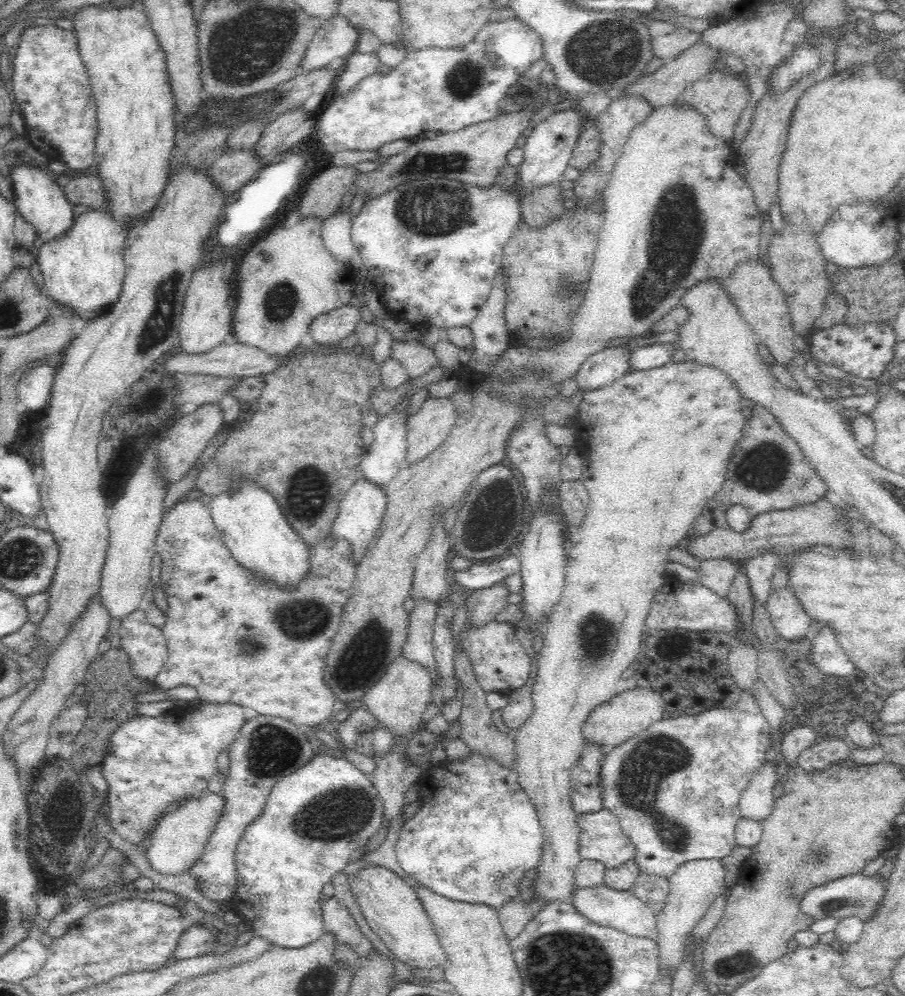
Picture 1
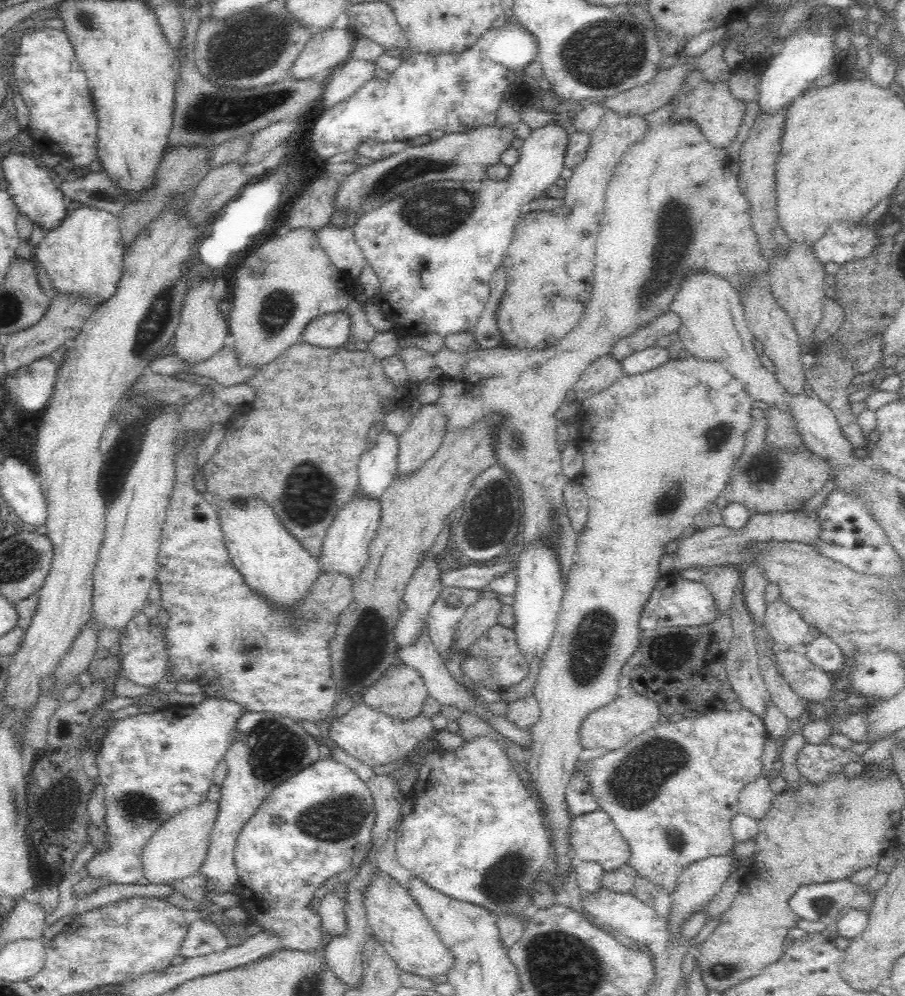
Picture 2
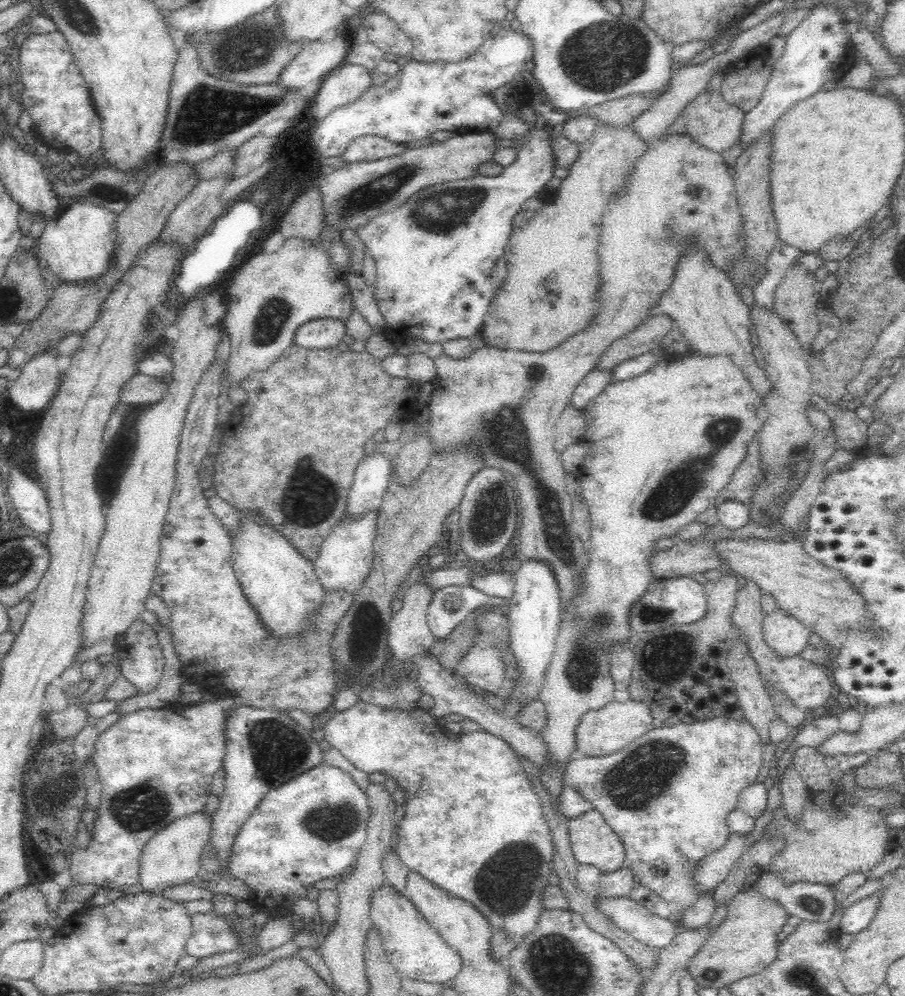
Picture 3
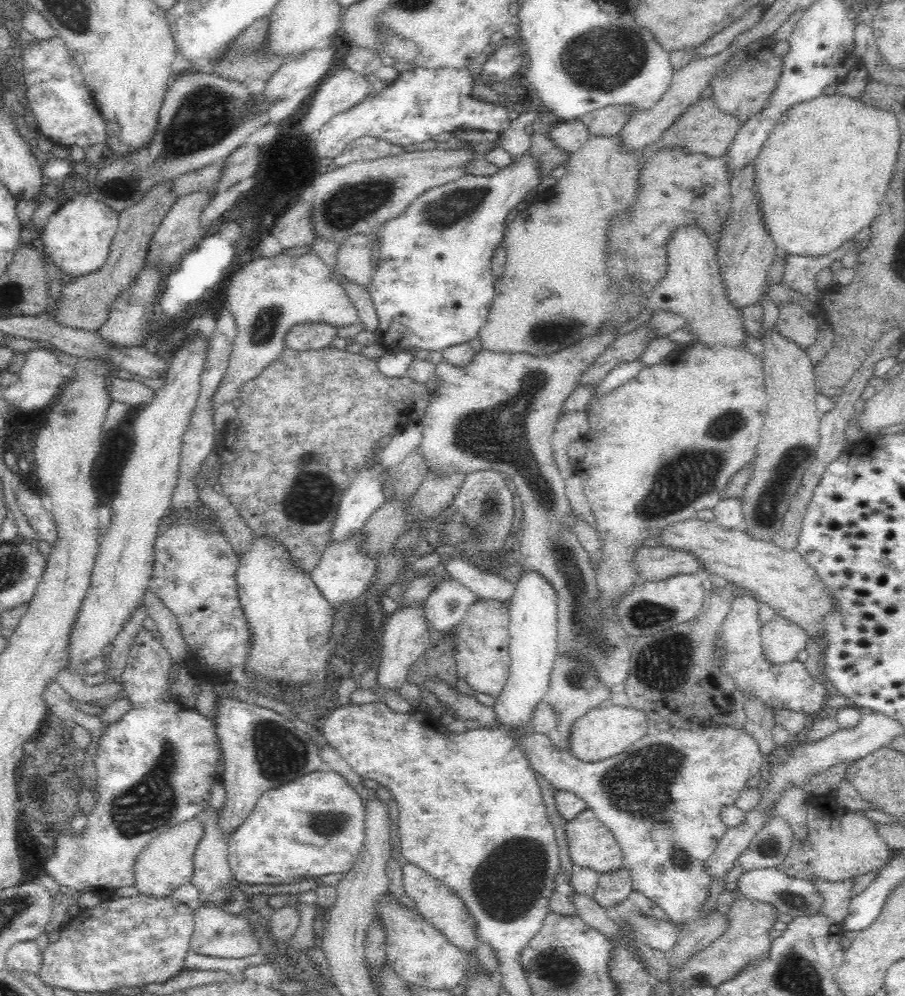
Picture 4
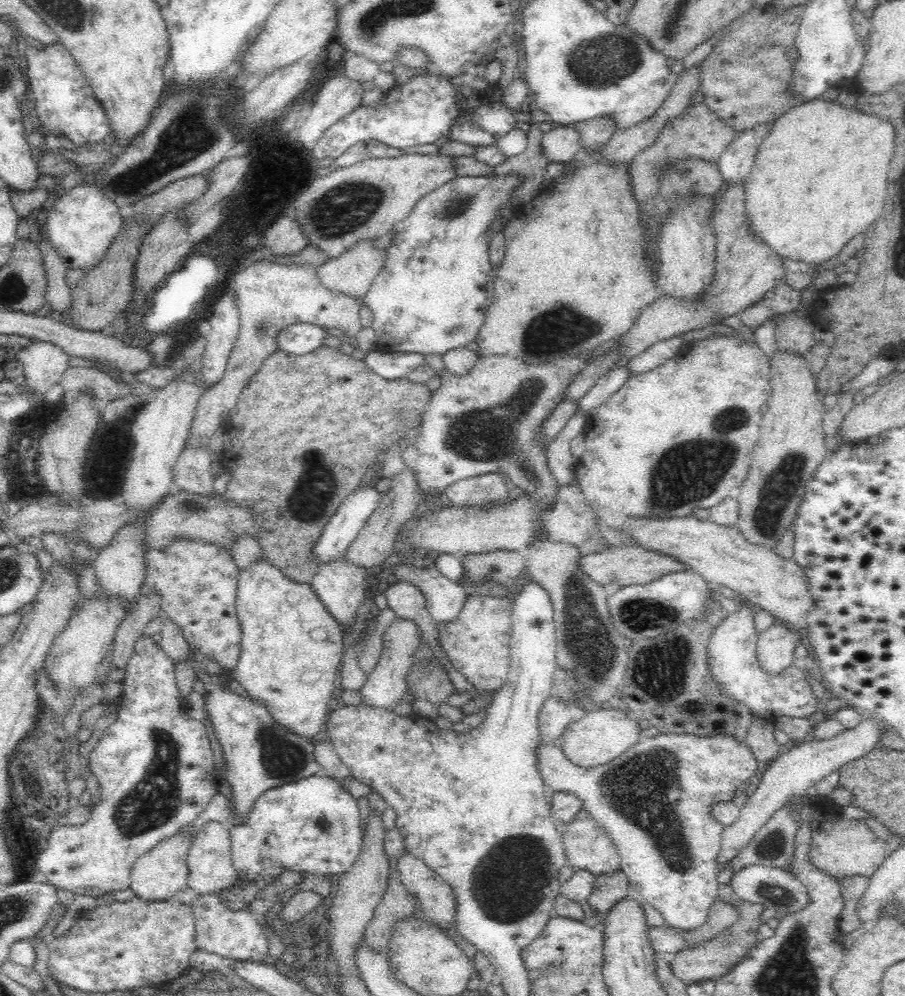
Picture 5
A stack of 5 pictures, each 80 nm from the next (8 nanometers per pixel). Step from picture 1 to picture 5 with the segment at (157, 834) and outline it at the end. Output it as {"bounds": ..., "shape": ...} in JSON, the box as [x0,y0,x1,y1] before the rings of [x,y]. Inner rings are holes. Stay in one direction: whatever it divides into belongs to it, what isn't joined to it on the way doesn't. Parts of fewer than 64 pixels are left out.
{"bounds":[129,827,193,902],"shape":[[[185,827],[178,834],[164,838],[160,844],[156,844],[136,860],[130,872],[131,883],[129,886],[136,897],[150,902],[168,900],[174,897],[178,890],[187,887],[189,873],[187,854],[193,843],[192,837],[187,833],[188,829]]]}

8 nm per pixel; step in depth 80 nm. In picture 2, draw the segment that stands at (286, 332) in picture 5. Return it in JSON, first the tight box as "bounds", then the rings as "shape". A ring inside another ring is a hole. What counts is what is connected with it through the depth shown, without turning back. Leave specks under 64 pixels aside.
{"bounds":[301,311,350,348],"shape":[[[347,311],[321,315],[306,325],[301,340],[320,348],[344,347],[350,336],[349,322]]]}

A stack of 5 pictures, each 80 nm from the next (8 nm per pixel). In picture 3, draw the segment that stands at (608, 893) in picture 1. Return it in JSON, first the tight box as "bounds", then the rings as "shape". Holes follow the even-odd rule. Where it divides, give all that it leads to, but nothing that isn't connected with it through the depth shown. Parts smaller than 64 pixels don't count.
{"bounds":[596,897,676,950],"shape":[[[599,897],[596,907],[632,938],[660,950],[676,936],[673,918],[660,918],[645,906],[628,897]]]}

